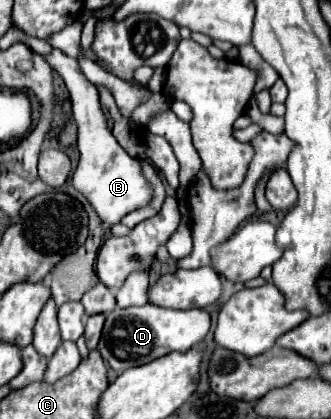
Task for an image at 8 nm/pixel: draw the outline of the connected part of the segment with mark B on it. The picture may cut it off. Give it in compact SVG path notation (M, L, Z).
M52 50L52 54L46 56L46 60L64 78L64 84L70 92L74 118L78 124L80 162L72 174L72 184L92 204L92 208L96 210L102 224L112 228L128 212L146 206L152 200L152 188L142 174L140 162L136 158L128 156L128 152L112 136L112 132L106 124L106 116L102 112L98 88L86 80L86 76L80 72L76 60L64 56L60 50Z

